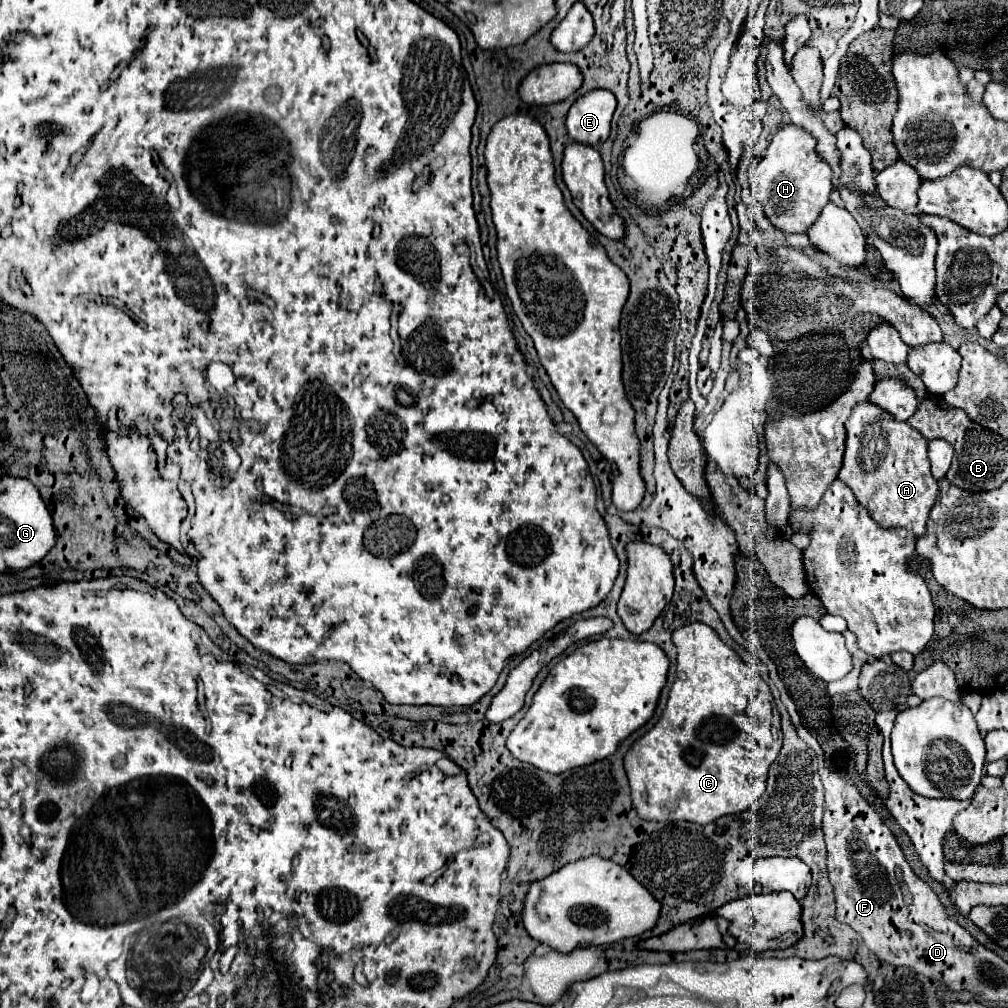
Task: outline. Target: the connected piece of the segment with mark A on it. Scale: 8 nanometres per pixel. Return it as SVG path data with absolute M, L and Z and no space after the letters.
M862 403L846 421L846 453L838 479L844 481L856 495L870 517L884 529L904 527L916 537L926 533L928 513L936 501L938 485L930 473L930 461L926 455L928 439L924 439L910 425L892 419L884 409Z

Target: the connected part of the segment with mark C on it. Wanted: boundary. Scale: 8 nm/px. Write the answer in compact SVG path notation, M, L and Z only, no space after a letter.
M704 623L682 625L680 629L676 629L676 633L672 633L672 643L678 649L678 657L676 657L676 681L670 689L668 705L666 705L662 717L658 719L658 723L652 729L648 729L640 739L636 739L634 745L628 749L628 753L624 755L624 769L628 773L632 803L638 811L638 817L642 817L646 821L692 821L692 823L706 825L706 823L716 821L718 817L742 813L764 793L766 779L768 779L768 767L774 763L774 759L782 747L780 715L778 715L778 707L776 707L774 697L772 697L768 685L764 683L764 679L734 649L730 649L712 627L708 627Z

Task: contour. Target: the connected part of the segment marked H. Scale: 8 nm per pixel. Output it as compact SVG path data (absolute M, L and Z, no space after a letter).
M794 123L780 125L764 157L750 171L750 193L762 203L770 223L782 233L806 233L830 201L830 191L832 169L816 151L816 137Z

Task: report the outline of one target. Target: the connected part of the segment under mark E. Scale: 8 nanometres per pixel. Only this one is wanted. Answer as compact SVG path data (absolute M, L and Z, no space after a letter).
M592 89L570 107L566 129L572 141L600 145L610 135L610 121L616 111L616 97L606 89Z

